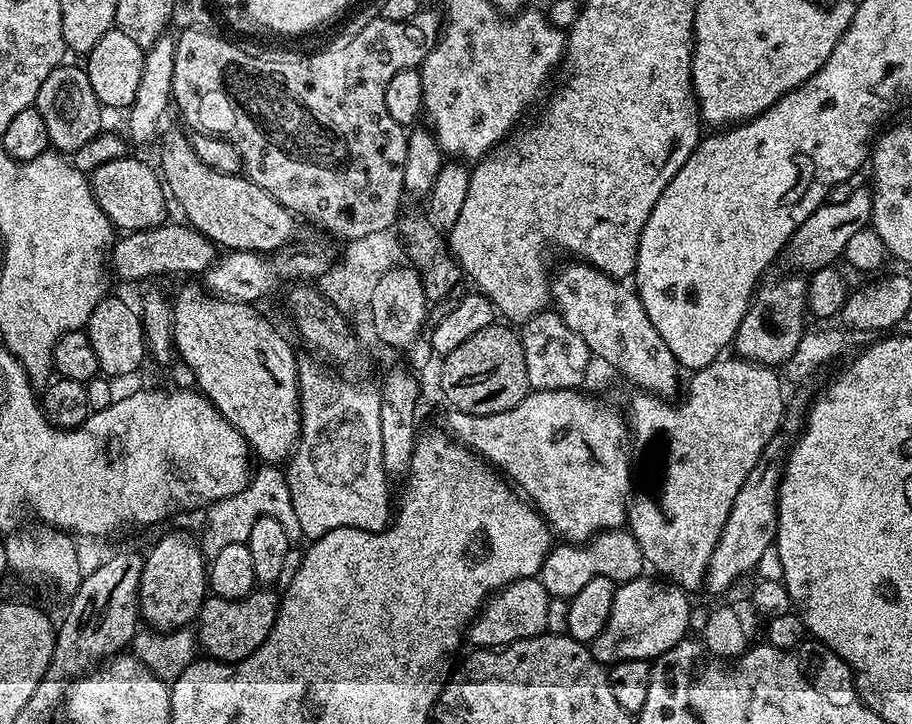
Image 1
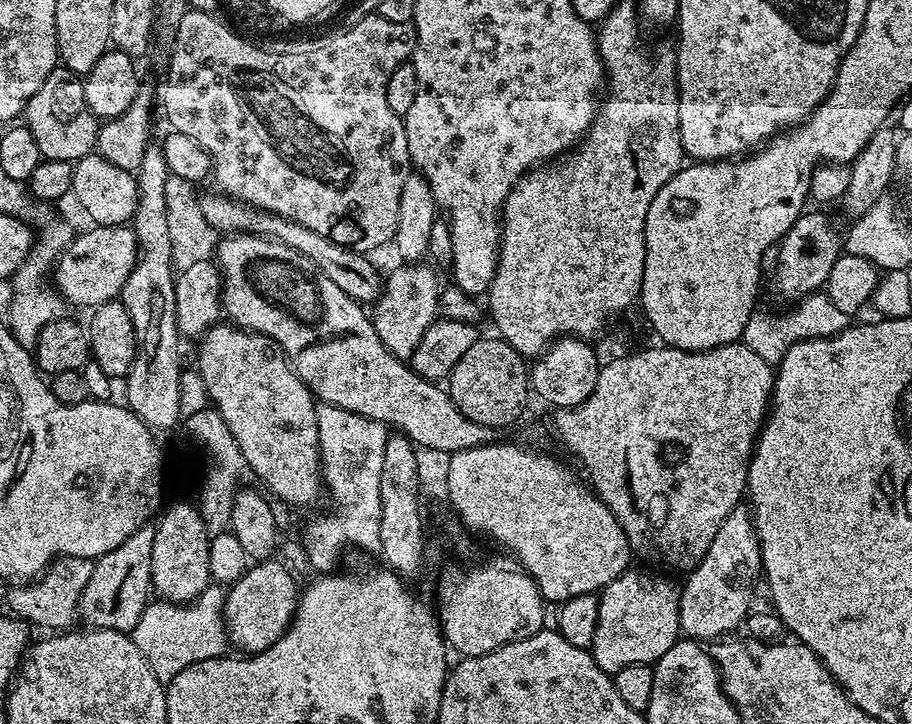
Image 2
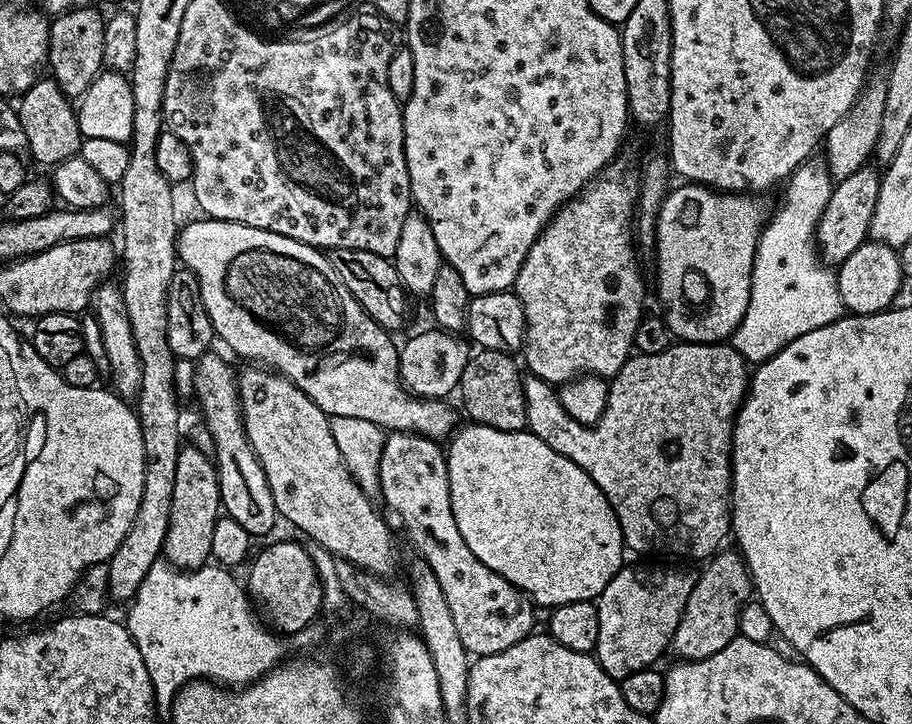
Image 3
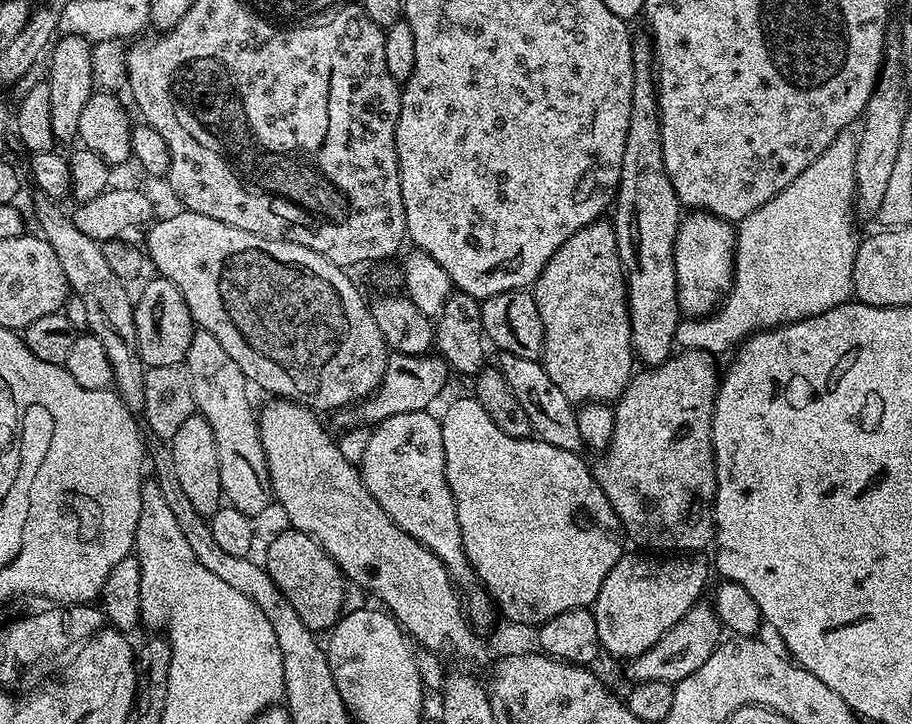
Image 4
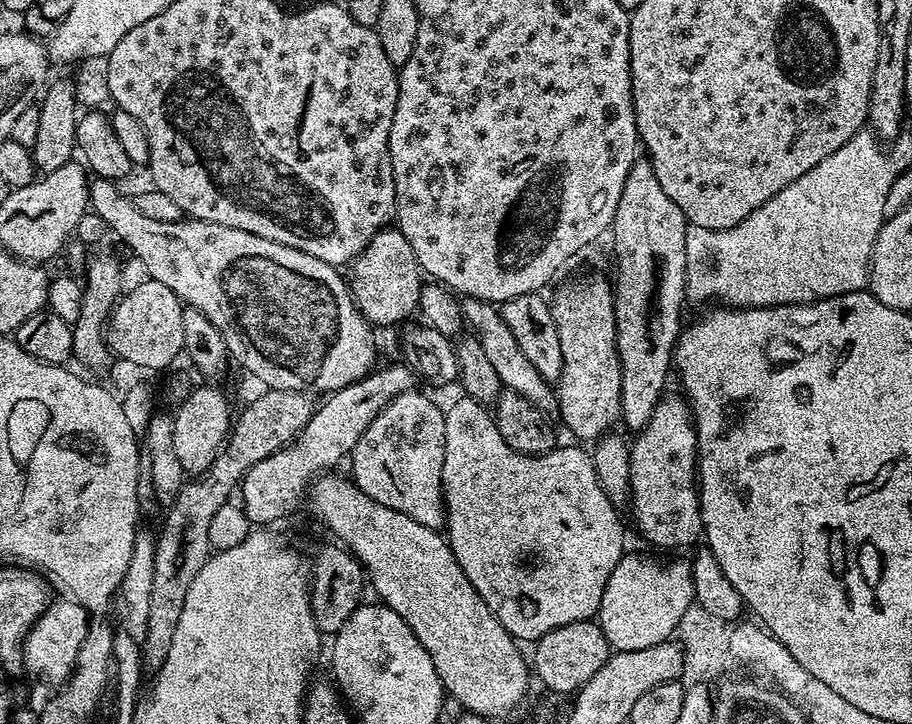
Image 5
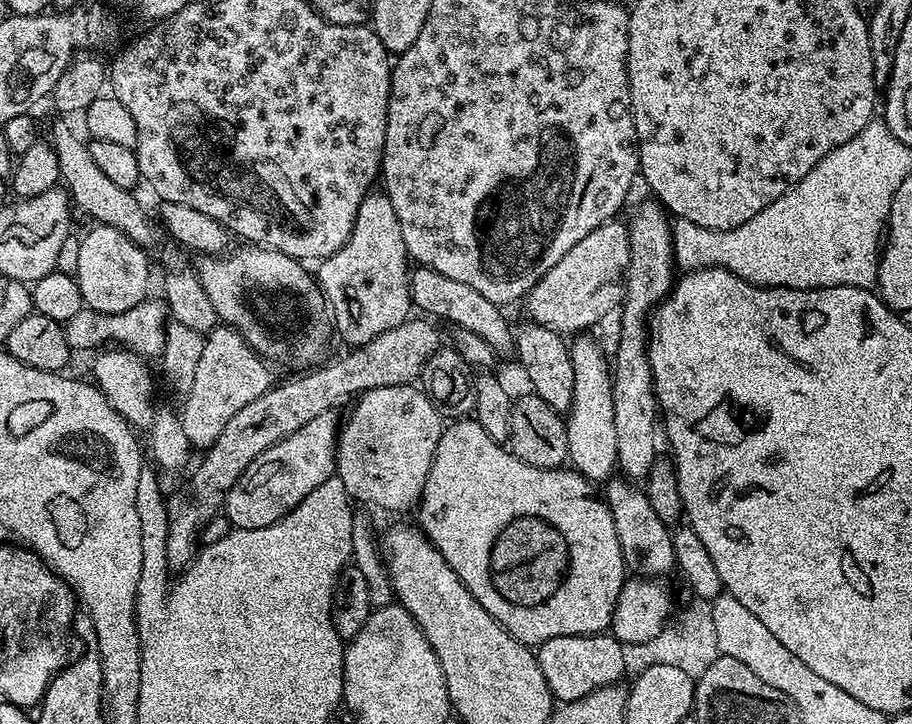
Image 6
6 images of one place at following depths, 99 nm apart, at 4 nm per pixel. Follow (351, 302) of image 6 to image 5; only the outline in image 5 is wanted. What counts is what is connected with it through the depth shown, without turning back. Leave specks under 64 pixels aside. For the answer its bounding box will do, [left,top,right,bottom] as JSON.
[347,226,422,325]

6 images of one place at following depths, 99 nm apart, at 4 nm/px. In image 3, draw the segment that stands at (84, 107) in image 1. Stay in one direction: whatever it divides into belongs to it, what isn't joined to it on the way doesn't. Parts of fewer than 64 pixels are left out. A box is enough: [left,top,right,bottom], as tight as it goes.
[18,78,82,166]

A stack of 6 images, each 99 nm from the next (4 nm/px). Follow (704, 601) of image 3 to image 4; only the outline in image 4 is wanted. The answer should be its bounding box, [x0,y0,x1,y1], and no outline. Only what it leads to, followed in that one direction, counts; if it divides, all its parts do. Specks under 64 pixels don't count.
[627,602,722,686]

